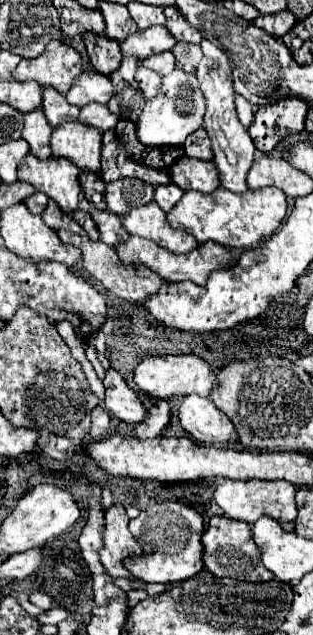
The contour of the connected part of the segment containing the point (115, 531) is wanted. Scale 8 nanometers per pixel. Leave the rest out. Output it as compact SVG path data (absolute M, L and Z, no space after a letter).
M112 504L108 510L106 510L106 516L104 516L104 532L102 532L102 538L104 538L104 548L100 550L100 560L106 568L106 572L112 576L112 578L130 578L130 580L136 580L134 576L130 576L130 572L124 568L122 560L126 556L134 556L138 552L142 552L140 544L134 540L134 536L130 534L128 530L128 514L124 510L122 504Z

